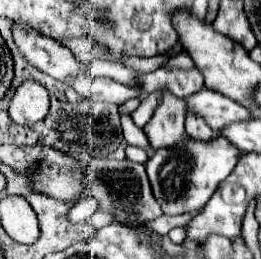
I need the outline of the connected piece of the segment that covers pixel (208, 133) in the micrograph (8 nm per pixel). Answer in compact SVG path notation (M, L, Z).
M187 113L185 129L187 129L187 135L191 139L195 139L195 141L211 141L211 139L215 139L215 131L209 125L205 125L201 121L201 117L197 117L193 113Z

